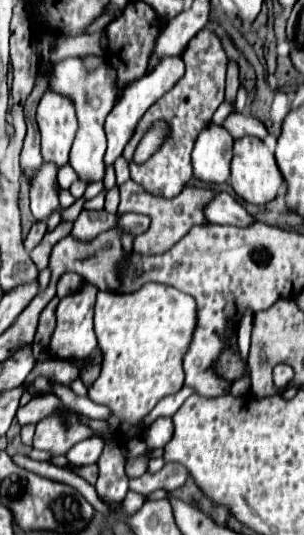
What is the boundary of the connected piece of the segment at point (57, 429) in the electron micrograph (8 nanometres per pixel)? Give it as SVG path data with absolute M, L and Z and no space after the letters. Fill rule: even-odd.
M69 413L67 425L63 425L59 417L47 417L37 423L33 447L39 451L49 451L51 457L59 457L59 455L67 455L67 451L75 443L92 436L99 437L89 427L83 427L81 423L77 423L73 413Z

